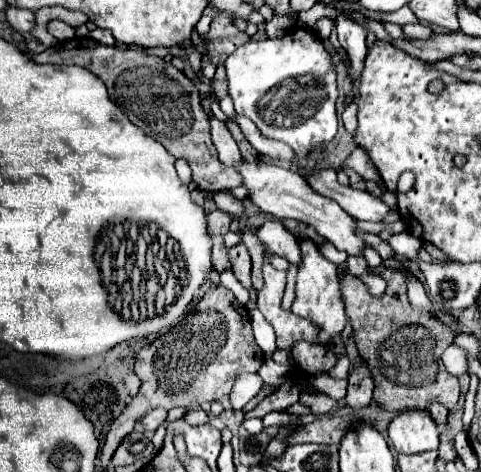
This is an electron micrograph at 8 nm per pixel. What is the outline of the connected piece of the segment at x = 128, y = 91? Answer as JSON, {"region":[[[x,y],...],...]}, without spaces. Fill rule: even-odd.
{"region":[[[73,38],[67,42],[57,42],[43,54],[33,56],[37,64],[75,64],[85,66],[95,76],[103,80],[109,90],[111,100],[127,114],[127,118],[139,126],[145,134],[159,140],[167,152],[175,158],[187,158],[193,180],[199,184],[197,188],[203,192],[219,192],[233,190],[243,186],[243,178],[227,166],[223,166],[217,158],[217,150],[211,142],[211,126],[209,116],[201,106],[199,90],[187,74],[175,70],[163,58],[135,52],[135,50],[119,50],[117,46],[105,46],[87,38]]]}

